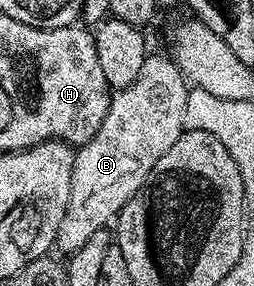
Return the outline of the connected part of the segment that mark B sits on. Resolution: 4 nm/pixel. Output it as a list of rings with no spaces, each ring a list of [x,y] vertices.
[[[146,54],[139,77],[109,100],[109,112],[99,125],[99,133],[91,141],[76,148],[71,169],[71,197],[67,201],[67,213],[59,221],[59,233],[55,244],[65,257],[71,256],[95,233],[106,230],[121,214],[122,209],[139,193],[147,181],[155,161],[179,141],[185,130],[183,109],[187,109],[187,97],[191,87],[172,58]]]

